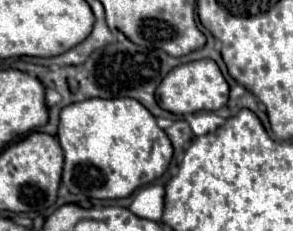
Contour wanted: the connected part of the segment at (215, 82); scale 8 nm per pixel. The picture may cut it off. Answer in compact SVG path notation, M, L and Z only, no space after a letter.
M212 59L192 61L174 67L158 85L156 89L158 105L164 111L170 111L174 115L188 115L198 111L218 111L228 101L228 83L220 71L220 67Z

